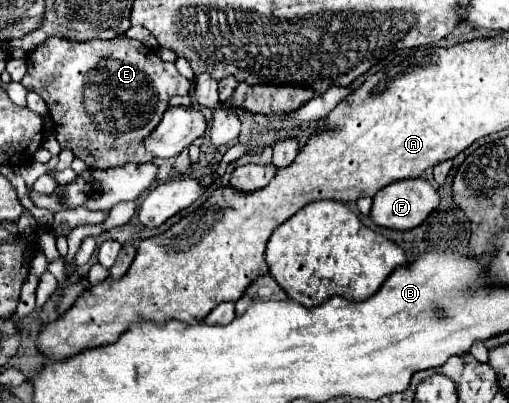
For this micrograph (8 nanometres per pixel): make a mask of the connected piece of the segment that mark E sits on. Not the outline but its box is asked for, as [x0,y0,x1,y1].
[21,35,191,169]

